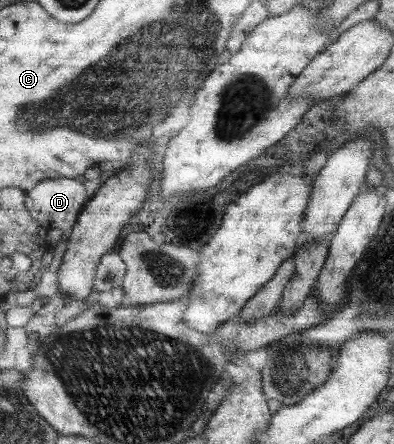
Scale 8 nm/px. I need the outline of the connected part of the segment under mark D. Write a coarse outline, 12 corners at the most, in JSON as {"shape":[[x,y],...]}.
{"shape":[[70,177],[42,180],[27,193],[44,227],[72,232],[91,197]]}

